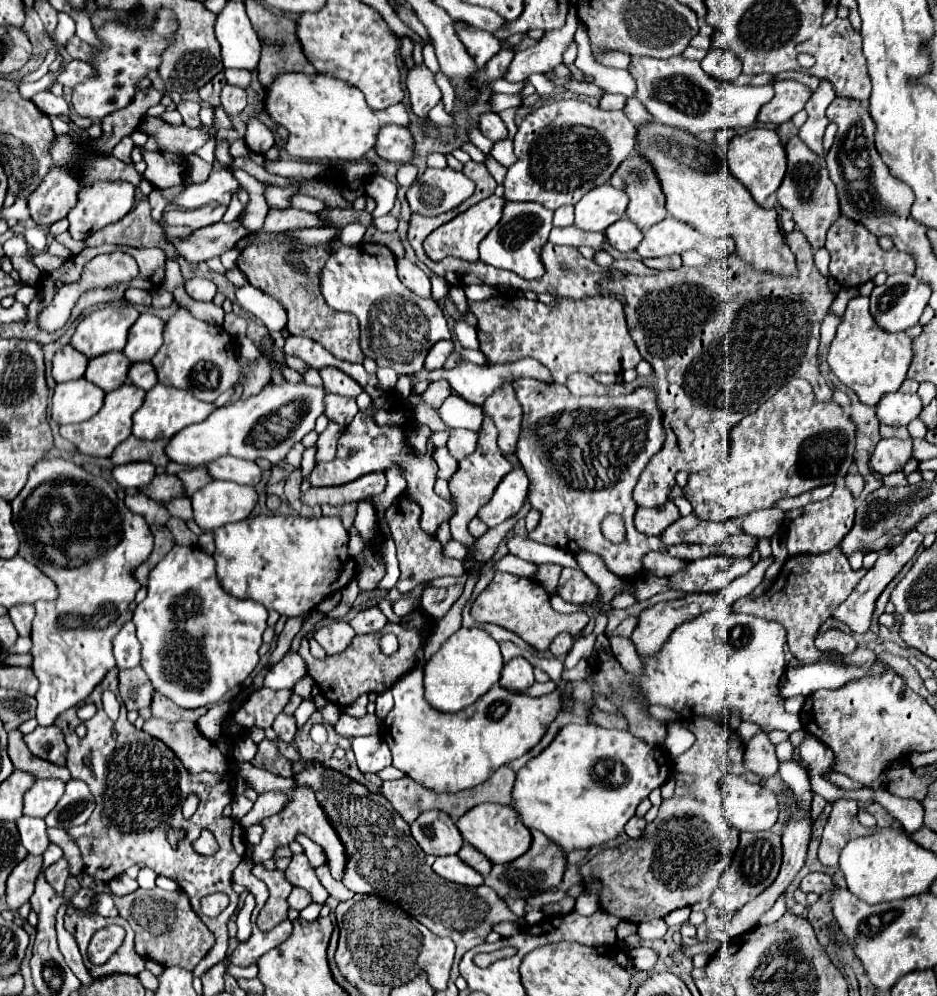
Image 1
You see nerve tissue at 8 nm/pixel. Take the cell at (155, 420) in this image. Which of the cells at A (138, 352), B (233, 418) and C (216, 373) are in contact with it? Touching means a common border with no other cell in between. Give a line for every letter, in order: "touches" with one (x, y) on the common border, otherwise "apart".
A: apart
B: touches (192, 424)
C: touches (188, 389)

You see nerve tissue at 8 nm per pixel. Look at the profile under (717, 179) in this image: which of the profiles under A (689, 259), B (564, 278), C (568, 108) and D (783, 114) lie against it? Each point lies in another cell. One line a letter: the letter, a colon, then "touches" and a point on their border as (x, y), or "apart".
A: touches (700, 253)
B: touches (766, 270)
C: touches (635, 137)
D: apart

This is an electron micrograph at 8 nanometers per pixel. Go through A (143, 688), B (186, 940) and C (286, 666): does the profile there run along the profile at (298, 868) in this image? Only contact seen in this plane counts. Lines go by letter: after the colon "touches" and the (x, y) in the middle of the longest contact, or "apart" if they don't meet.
A: apart
B: apart
C: apart

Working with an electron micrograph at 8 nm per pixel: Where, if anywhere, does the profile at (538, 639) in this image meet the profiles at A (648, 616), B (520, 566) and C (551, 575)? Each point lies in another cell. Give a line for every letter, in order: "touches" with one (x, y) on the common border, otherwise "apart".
A: apart
B: touches (515, 574)
C: touches (542, 586)

